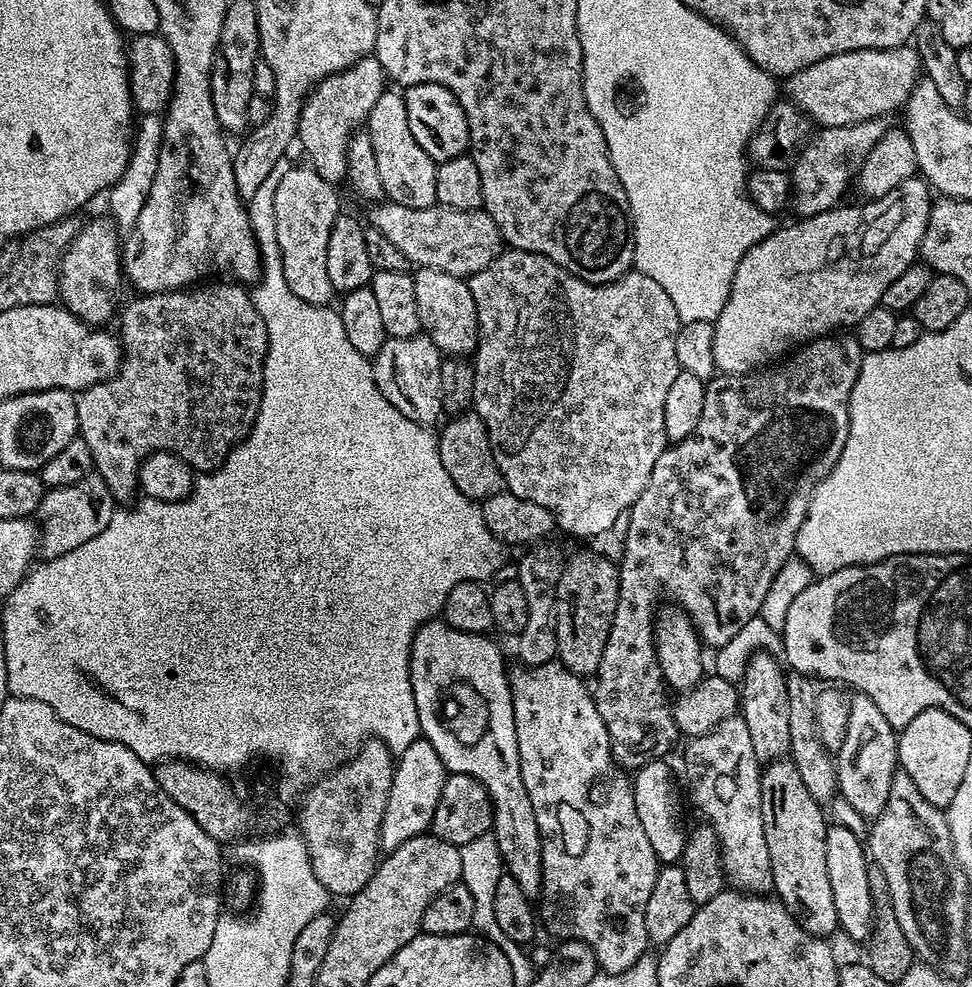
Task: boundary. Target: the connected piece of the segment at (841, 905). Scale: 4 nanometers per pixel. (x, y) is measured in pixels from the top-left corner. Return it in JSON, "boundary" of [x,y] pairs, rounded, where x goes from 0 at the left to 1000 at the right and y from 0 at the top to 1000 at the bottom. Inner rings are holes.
{"boundary":[[[857,834],[850,845],[850,882],[854,886],[854,903],[858,906],[860,934],[865,945],[868,943],[874,951],[885,954],[892,953],[897,939],[894,878],[890,852],[868,837]]]}

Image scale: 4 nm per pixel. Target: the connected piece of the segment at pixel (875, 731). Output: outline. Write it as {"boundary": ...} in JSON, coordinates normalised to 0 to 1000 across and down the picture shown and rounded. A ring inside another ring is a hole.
{"boundary":[[[881,701],[873,708],[873,730],[870,732],[870,752],[859,763],[860,796],[862,806],[874,813],[890,829],[899,829],[912,815],[912,804],[916,802],[918,785],[924,781],[922,756],[924,742],[912,732],[912,723],[891,707],[891,703]]]}

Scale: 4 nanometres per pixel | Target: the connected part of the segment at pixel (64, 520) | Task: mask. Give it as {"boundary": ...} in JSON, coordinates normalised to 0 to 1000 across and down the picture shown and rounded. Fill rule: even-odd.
{"boundary":[[[98,476],[88,484],[76,488],[76,492],[48,495],[35,521],[39,528],[40,566],[47,568],[64,565],[64,561],[72,561],[72,557],[93,549],[93,545],[105,541],[105,537],[113,533],[113,525],[119,518],[120,508],[115,506],[109,488],[105,488],[105,484]]]}

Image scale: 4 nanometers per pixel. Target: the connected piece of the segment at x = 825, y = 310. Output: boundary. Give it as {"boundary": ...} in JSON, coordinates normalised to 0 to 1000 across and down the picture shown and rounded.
{"boundary":[[[939,180],[928,188],[916,193],[916,197],[902,203],[884,205],[885,207],[879,208],[878,211],[861,209],[836,219],[820,222],[818,224],[820,227],[811,227],[808,231],[799,230],[791,239],[784,241],[784,245],[780,245],[772,253],[767,253],[763,265],[759,265],[759,270],[755,274],[755,286],[751,290],[747,310],[743,310],[743,318],[739,318],[739,322],[733,330],[735,334],[735,367],[738,378],[746,381],[769,381],[772,377],[777,377],[801,366],[808,359],[814,358],[833,344],[842,343],[843,340],[854,340],[865,334],[880,333],[881,328],[887,326],[887,322],[891,322],[891,318],[895,318],[895,314],[905,311],[905,303],[907,298],[912,298],[912,290],[916,290],[916,286],[921,286],[927,280],[928,274],[943,266],[947,246],[953,237],[957,213],[961,206],[960,200],[955,200],[955,195],[957,196],[956,187],[950,181]]]}

